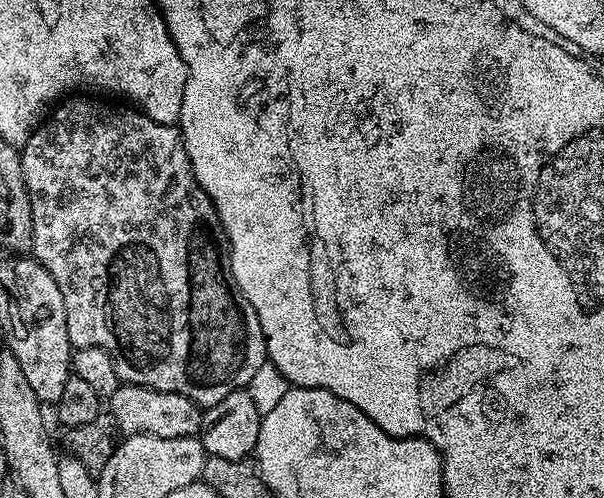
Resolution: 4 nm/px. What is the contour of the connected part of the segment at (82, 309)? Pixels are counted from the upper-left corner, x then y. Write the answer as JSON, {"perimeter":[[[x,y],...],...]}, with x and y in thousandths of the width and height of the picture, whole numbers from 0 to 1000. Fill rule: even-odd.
{"perimeter":[[[123,193],[109,201],[118,205],[104,203],[35,295],[36,351],[53,410],[55,516],[83,548],[86,562],[93,562],[93,578],[99,578],[99,594],[106,594],[118,697],[172,699],[172,707],[187,719],[189,737],[204,769],[243,775],[265,787],[291,787],[298,795],[311,795],[336,819],[364,811],[371,795],[409,781],[417,755],[424,755],[424,745],[444,723],[440,677],[430,659],[430,643],[384,554],[374,462],[351,402],[334,384],[318,345],[318,329],[301,287],[300,259],[293,251],[273,253],[255,245],[227,217],[180,213],[156,197],[161,195]]]}

